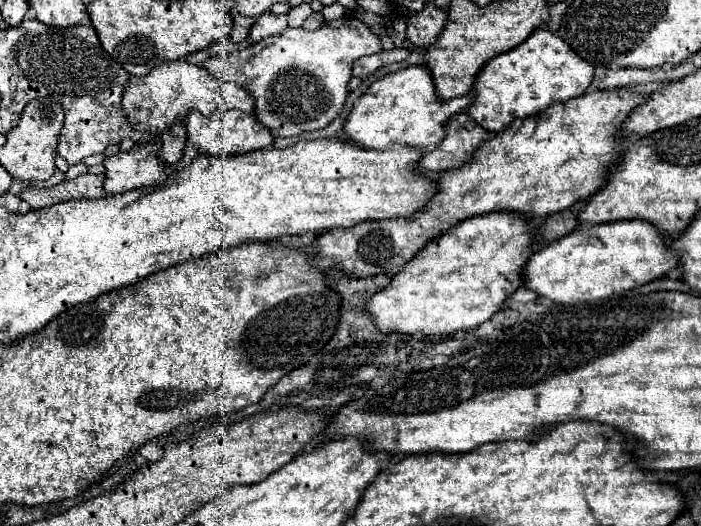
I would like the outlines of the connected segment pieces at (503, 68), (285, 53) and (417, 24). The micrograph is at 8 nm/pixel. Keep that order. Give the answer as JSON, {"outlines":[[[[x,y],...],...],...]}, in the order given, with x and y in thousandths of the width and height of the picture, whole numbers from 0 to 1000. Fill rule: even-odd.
{"outlines":[[[[767,53],[750,80],[702,110],[699,122],[685,133],[676,160],[676,190],[665,213],[696,251],[713,251],[725,243],[733,224],[750,224],[779,209],[790,194],[830,183],[845,148],[845,122],[830,114],[799,68]]],[[[482,34],[462,42],[454,57],[442,61],[434,53],[408,53],[402,65],[379,68],[371,80],[362,80],[359,87],[322,103],[322,106],[305,106],[297,110],[288,125],[308,148],[317,152],[331,152],[342,160],[351,175],[365,194],[365,228],[382,243],[388,255],[402,259],[402,262],[417,262],[428,259],[434,251],[456,247],[465,243],[491,205],[494,183],[496,183],[496,156],[502,148],[502,122],[505,114],[525,106],[525,103],[539,103],[545,95],[542,68],[534,65],[519,42],[511,34]]],[[[611,8],[602,23],[585,30],[579,49],[579,72],[596,91],[611,91],[625,76],[628,61],[636,49],[636,34],[639,34],[636,19]]]]}

